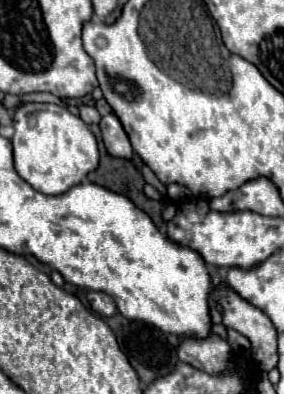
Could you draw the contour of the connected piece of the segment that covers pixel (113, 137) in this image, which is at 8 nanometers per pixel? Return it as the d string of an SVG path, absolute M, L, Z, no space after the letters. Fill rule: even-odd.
M108 113L100 119L100 133L102 133L104 147L112 157L124 157L124 159L132 157L134 151L132 151L130 139L114 113Z

